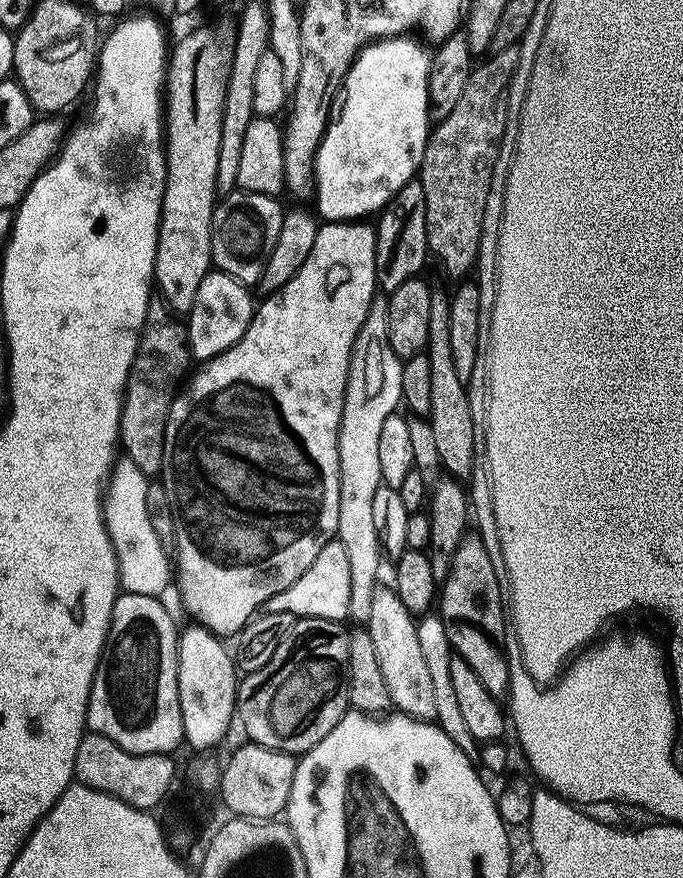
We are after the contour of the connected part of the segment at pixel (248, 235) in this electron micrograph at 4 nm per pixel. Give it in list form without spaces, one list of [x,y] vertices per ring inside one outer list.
[[[237,190],[217,203],[212,223],[212,262],[219,271],[245,286],[259,285],[270,254],[278,246],[278,234],[282,234],[286,208],[280,202],[275,196]]]

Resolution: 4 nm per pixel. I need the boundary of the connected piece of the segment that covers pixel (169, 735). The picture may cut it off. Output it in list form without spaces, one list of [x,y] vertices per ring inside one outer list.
[[[121,595],[92,683],[87,727],[135,756],[167,756],[185,743],[180,701],[180,637],[163,599]]]

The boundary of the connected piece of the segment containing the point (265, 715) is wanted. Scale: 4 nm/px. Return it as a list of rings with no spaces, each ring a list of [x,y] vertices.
[[[307,618],[297,619],[296,625],[292,628],[292,633],[289,634],[285,640],[280,643],[278,650],[274,654],[274,658],[270,658],[270,662],[266,666],[262,666],[262,670],[257,672],[247,673],[239,681],[238,691],[236,693],[236,714],[238,717],[238,724],[244,727],[244,732],[248,735],[247,739],[253,744],[269,748],[275,752],[285,752],[288,756],[295,756],[297,758],[304,755],[305,752],[312,752],[314,746],[318,746],[318,742],[322,742],[337,728],[345,716],[350,711],[348,702],[348,671],[350,670],[350,642],[352,637],[349,629],[344,629],[343,623],[335,620],[309,620]]]

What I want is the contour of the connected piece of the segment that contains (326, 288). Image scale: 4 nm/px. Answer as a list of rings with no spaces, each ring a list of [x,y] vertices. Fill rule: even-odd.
[[[368,222],[325,223],[314,242],[310,258],[306,258],[306,266],[298,270],[294,282],[267,297],[263,301],[264,305],[261,303],[257,307],[252,325],[246,330],[242,342],[238,342],[218,358],[207,361],[201,367],[204,369],[187,381],[186,387],[172,404],[172,413],[166,426],[162,483],[169,496],[177,526],[174,564],[178,569],[180,596],[184,599],[185,610],[196,619],[193,621],[218,637],[239,637],[257,613],[278,594],[290,590],[290,586],[294,586],[294,582],[298,582],[298,578],[302,578],[302,574],[306,574],[306,570],[310,570],[310,566],[318,562],[318,554],[322,554],[322,550],[326,550],[326,546],[337,539],[340,531],[340,423],[344,417],[352,351],[377,295],[375,227]]]

